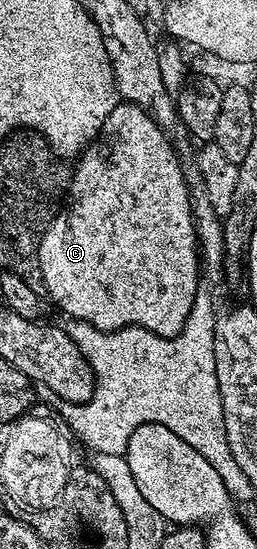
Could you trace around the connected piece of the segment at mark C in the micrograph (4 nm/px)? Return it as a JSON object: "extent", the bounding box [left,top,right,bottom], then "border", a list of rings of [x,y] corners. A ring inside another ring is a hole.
{"extent":[38,103,202,331],"border":[[[118,103],[114,111],[106,119],[101,127],[102,143],[92,148],[92,153],[84,157],[84,165],[76,173],[79,190],[74,191],[74,211],[68,212],[68,217],[53,226],[52,233],[47,235],[42,251],[42,261],[38,264],[38,277],[44,280],[44,289],[48,292],[47,300],[57,305],[68,317],[73,317],[73,322],[84,319],[106,323],[108,329],[118,327],[127,329],[129,325],[136,325],[139,329],[161,329],[162,331],[175,331],[180,329],[179,320],[188,312],[188,305],[193,305],[198,300],[196,292],[202,282],[202,260],[196,243],[196,224],[192,218],[192,200],[188,194],[188,184],[184,178],[184,165],[176,154],[173,142],[167,133],[160,128],[160,124],[154,120],[152,114],[142,105],[131,103]]]}

